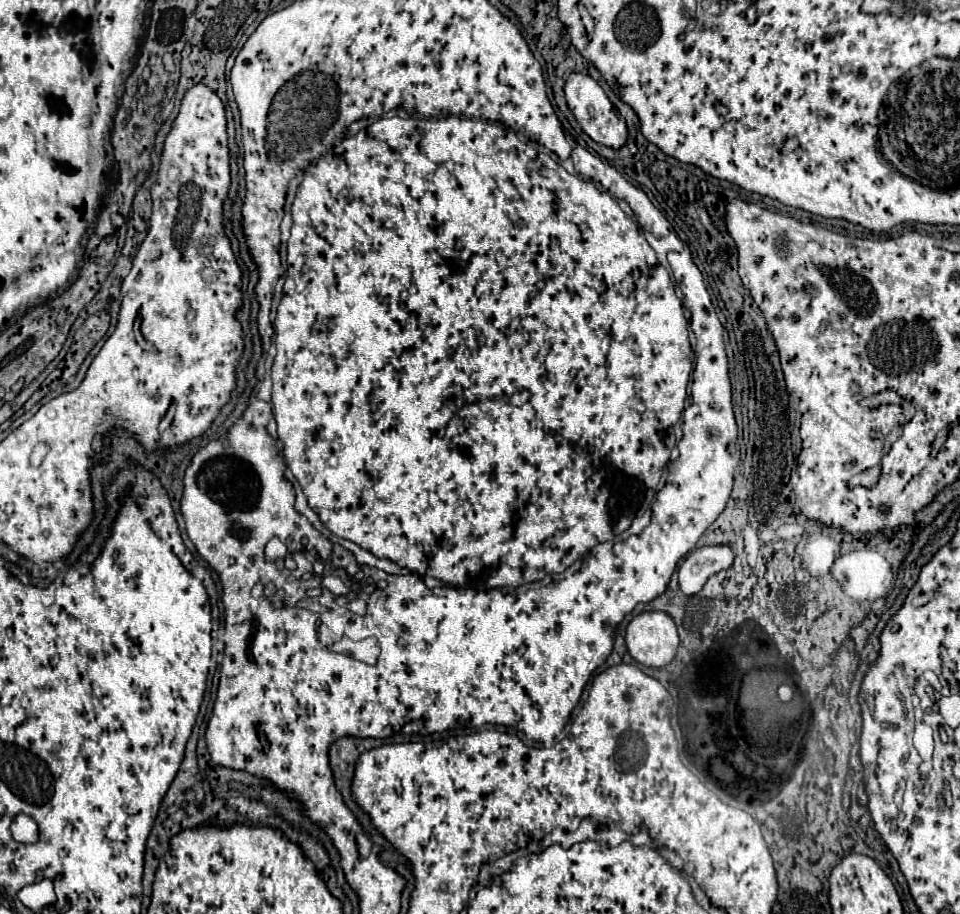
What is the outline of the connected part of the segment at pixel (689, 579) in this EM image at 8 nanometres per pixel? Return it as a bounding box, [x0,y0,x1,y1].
[679,545,733,595]

